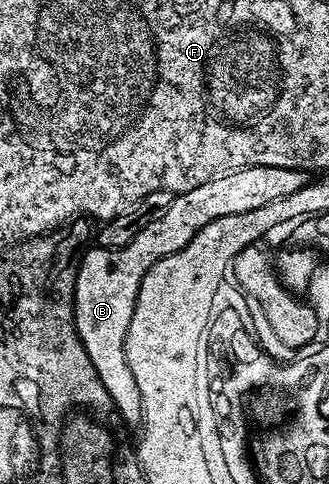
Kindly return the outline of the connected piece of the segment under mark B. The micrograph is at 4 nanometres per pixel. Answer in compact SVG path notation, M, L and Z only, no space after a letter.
M245 166L241 170L231 170L207 184L199 184L199 188L176 195L171 208L167 208L159 220L147 224L147 228L143 228L143 232L139 232L139 236L127 245L108 252L89 248L80 255L72 300L77 317L77 336L85 345L85 356L91 360L94 374L103 380L103 388L107 388L107 396L122 422L140 423L145 407L143 398L139 396L139 384L135 384L135 378L131 376L125 355L127 328L135 312L143 276L147 276L156 262L179 252L198 232L207 228L207 224L219 220L219 216L235 216L239 212L251 212L251 208L263 208L263 204L271 204L291 196L291 192L299 192L299 188L309 185L310 181L306 171L295 168Z

